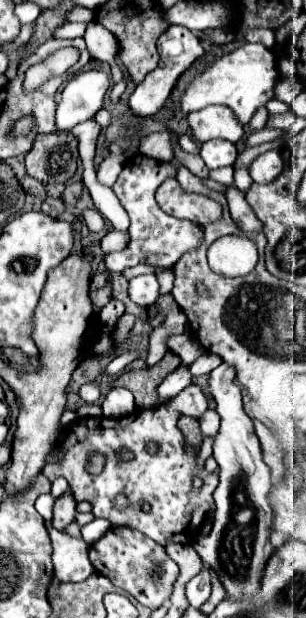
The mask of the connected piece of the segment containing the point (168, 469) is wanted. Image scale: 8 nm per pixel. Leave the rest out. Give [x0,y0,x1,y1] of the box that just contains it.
[44,384,218,546]

